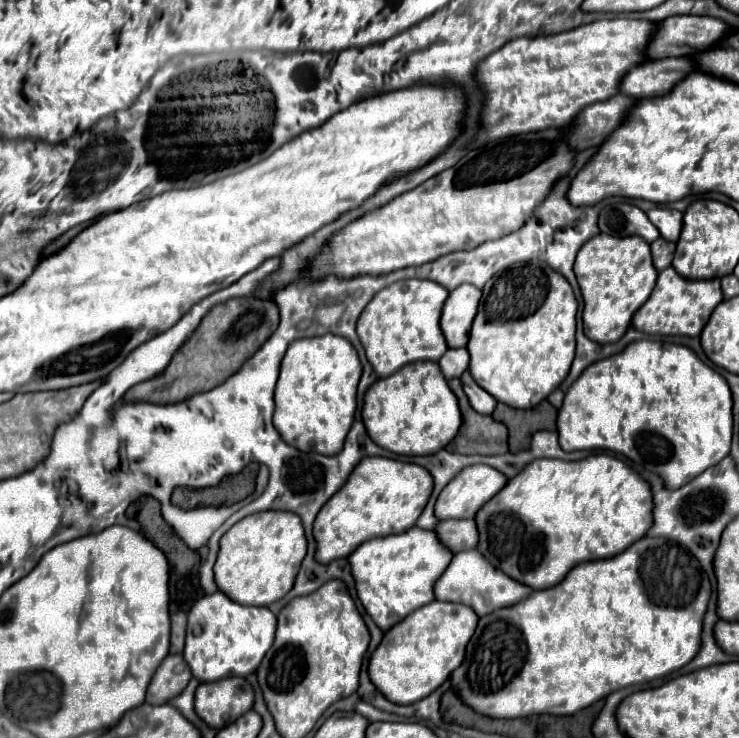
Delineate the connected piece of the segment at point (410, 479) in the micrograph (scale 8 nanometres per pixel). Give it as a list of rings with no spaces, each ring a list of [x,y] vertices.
[[[364,457],[348,477],[346,485],[316,515],[316,561],[330,563],[334,559],[348,557],[364,541],[410,529],[424,511],[432,487],[434,479],[430,471],[416,463],[404,463],[388,457]]]

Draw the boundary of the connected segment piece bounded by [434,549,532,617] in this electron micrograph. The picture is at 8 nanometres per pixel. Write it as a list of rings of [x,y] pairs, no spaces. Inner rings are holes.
[[[460,551],[460,555],[454,555],[452,563],[444,571],[442,579],[434,585],[434,593],[438,601],[452,601],[472,607],[480,617],[490,615],[492,611],[498,611],[500,607],[510,607],[512,603],[518,603],[524,599],[524,595],[530,595],[532,589],[524,587],[522,583],[516,583],[512,577],[500,573],[498,567],[492,567],[480,551]]]

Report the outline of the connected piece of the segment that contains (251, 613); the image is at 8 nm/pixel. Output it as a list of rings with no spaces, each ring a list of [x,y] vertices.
[[[216,591],[198,599],[188,611],[188,633],[184,659],[192,675],[200,681],[218,681],[234,675],[250,675],[258,669],[262,657],[272,647],[276,635],[276,615],[268,607],[240,605],[226,593]]]

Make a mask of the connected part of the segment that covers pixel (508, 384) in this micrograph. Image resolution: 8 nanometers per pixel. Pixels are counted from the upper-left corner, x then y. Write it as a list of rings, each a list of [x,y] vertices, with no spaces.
[[[530,261],[526,265],[516,265],[504,273],[494,275],[484,285],[484,299],[480,311],[474,319],[468,351],[470,351],[470,371],[476,383],[484,387],[490,395],[496,395],[500,403],[516,409],[532,409],[544,401],[558,385],[566,379],[576,347],[576,311],[578,301],[572,293],[570,283],[550,269],[542,261]]]

